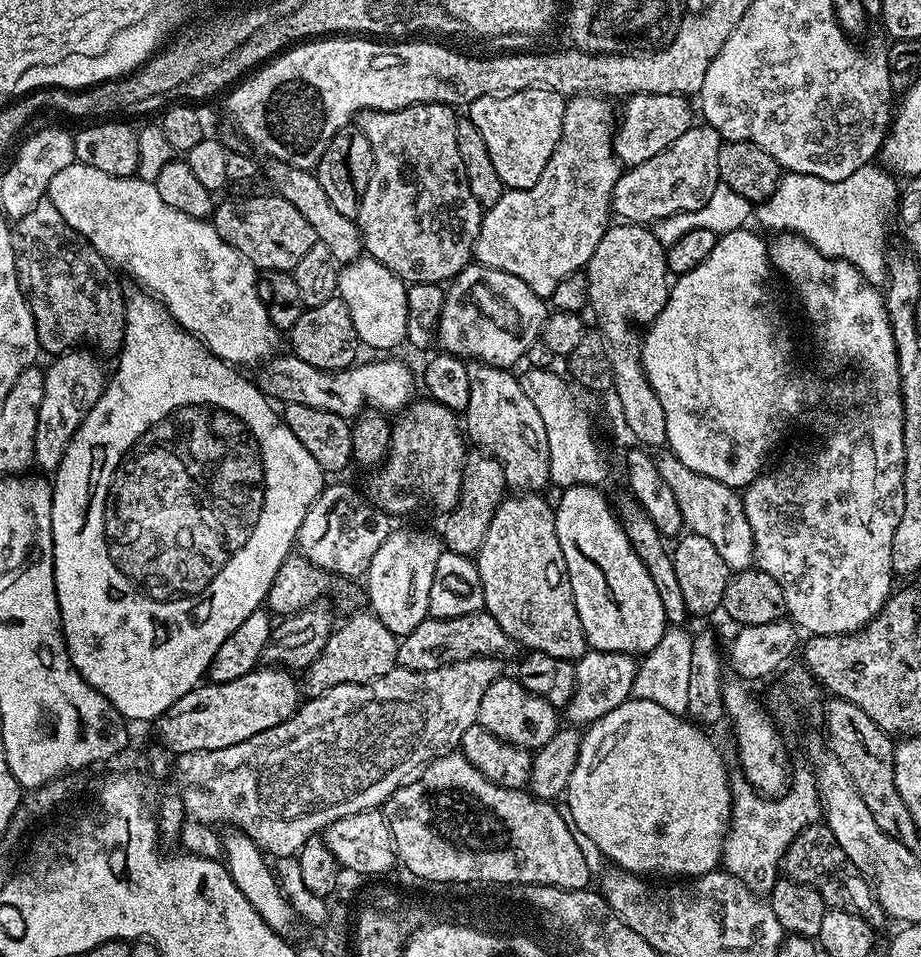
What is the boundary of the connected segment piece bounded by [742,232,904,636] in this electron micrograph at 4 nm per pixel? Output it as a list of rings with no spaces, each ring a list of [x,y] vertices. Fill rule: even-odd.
[[[782,232],[773,235],[770,240],[770,253],[771,267],[776,272],[780,271],[788,279],[789,286],[796,291],[797,298],[804,300],[804,312],[808,315],[809,322],[820,331],[820,344],[822,348],[830,350],[831,353],[840,353],[841,355],[851,353],[851,356],[861,359],[863,363],[867,364],[867,370],[871,372],[873,378],[877,379],[877,388],[883,393],[882,397],[880,397],[881,409],[876,409],[879,415],[870,417],[866,425],[857,426],[851,434],[833,437],[832,440],[828,441],[827,447],[824,447],[822,454],[806,458],[794,458],[793,460],[785,459],[783,461],[784,464],[778,465],[773,472],[768,470],[757,476],[742,492],[746,522],[750,524],[750,530],[754,534],[754,546],[756,547],[755,567],[766,574],[770,574],[770,578],[774,578],[774,582],[778,582],[778,586],[782,586],[782,590],[786,594],[788,616],[792,623],[796,625],[797,629],[804,631],[805,628],[805,633],[813,636],[846,636],[849,632],[859,632],[860,629],[867,628],[869,622],[884,609],[884,604],[894,591],[894,585],[892,585],[894,573],[891,568],[891,547],[893,545],[894,530],[897,529],[899,519],[902,518],[904,466],[903,398],[900,393],[900,386],[894,386],[894,382],[900,382],[898,354],[896,353],[895,346],[890,346],[890,344],[884,346],[884,348],[872,346],[874,342],[890,342],[890,340],[894,340],[892,330],[886,330],[886,326],[884,326],[886,322],[882,322],[882,320],[888,320],[888,318],[882,318],[882,310],[880,310],[880,307],[885,304],[885,297],[882,295],[881,289],[875,283],[865,280],[864,276],[850,261],[836,260],[832,256],[823,256],[813,244],[809,244],[803,236],[798,236],[794,232]]]

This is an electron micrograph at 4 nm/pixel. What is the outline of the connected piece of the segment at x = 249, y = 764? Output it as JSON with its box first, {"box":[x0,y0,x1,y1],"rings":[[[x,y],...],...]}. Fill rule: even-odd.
{"box":[178,656,502,858],"rings":[[[475,656],[470,658],[466,662],[454,662],[450,666],[442,666],[438,670],[426,670],[425,672],[415,672],[414,670],[406,670],[399,666],[392,668],[387,674],[382,678],[377,680],[371,680],[365,684],[343,684],[342,686],[334,686],[333,688],[328,688],[321,696],[313,696],[311,698],[305,699],[301,703],[297,712],[290,717],[286,722],[282,722],[278,726],[274,726],[270,730],[262,730],[262,734],[254,734],[254,738],[246,738],[246,742],[238,742],[234,746],[226,746],[222,750],[198,750],[197,752],[185,752],[179,757],[178,760],[178,772],[180,768],[180,784],[182,787],[182,795],[184,799],[184,811],[189,817],[193,820],[197,820],[200,823],[206,823],[211,826],[218,825],[217,823],[221,820],[222,823],[226,825],[229,829],[236,829],[242,834],[246,834],[253,840],[257,846],[260,847],[261,851],[264,854],[267,854],[269,857],[276,856],[275,858],[292,858],[299,853],[302,845],[306,843],[311,836],[323,833],[324,829],[328,827],[329,824],[333,824],[338,818],[346,818],[350,814],[358,814],[359,812],[371,812],[373,810],[379,809],[390,797],[393,796],[397,790],[408,783],[409,780],[413,779],[414,774],[419,773],[420,769],[424,767],[425,764],[428,764],[432,760],[435,760],[437,756],[455,749],[460,743],[462,734],[466,734],[466,730],[470,730],[472,724],[477,723],[478,721],[478,706],[482,702],[482,694],[486,694],[486,690],[490,687],[490,682],[499,680],[502,675],[502,669],[500,669],[501,661],[495,656]]]}

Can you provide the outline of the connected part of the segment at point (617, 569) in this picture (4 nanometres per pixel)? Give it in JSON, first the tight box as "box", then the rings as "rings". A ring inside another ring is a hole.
{"box":[554,484,670,658],"rings":[[[575,484],[559,493],[560,501],[555,501],[554,504],[558,546],[562,546],[562,558],[566,558],[574,606],[578,610],[578,618],[582,618],[582,630],[588,639],[589,649],[597,652],[621,652],[640,658],[654,650],[670,625],[666,610],[662,610],[662,598],[658,598],[658,589],[650,579],[648,567],[642,558],[638,558],[638,554],[634,554],[634,546],[630,546],[630,538],[626,538],[613,505],[612,508],[608,505],[607,498],[600,490],[590,484]]]}

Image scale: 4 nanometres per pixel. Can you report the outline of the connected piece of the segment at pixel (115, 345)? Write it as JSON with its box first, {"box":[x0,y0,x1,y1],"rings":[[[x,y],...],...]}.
{"box":[12,198,126,354],"rings":[[[47,198],[15,221],[12,241],[18,282],[28,299],[41,349],[59,353],[62,345],[56,336],[65,336],[68,340],[85,340],[85,345],[100,354],[119,353],[124,343],[126,292],[116,281],[113,265],[94,250],[92,243],[74,231]]]}

